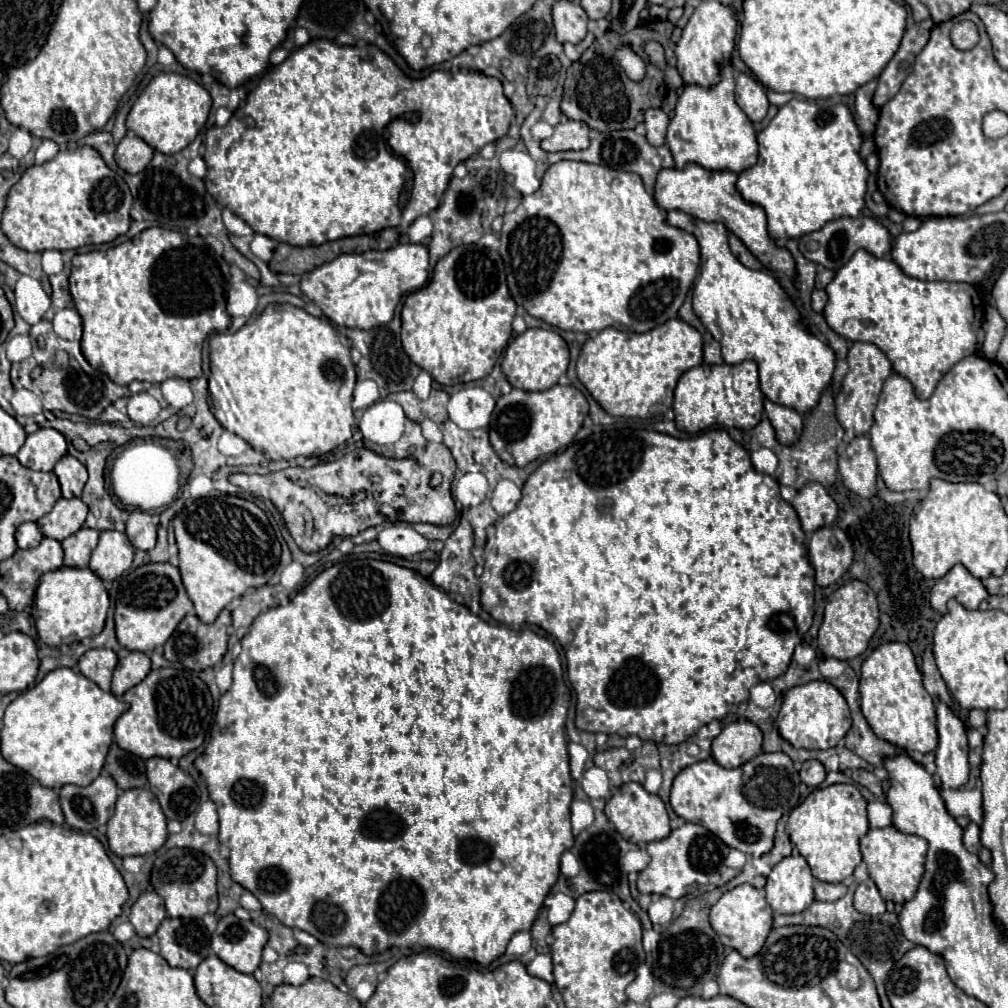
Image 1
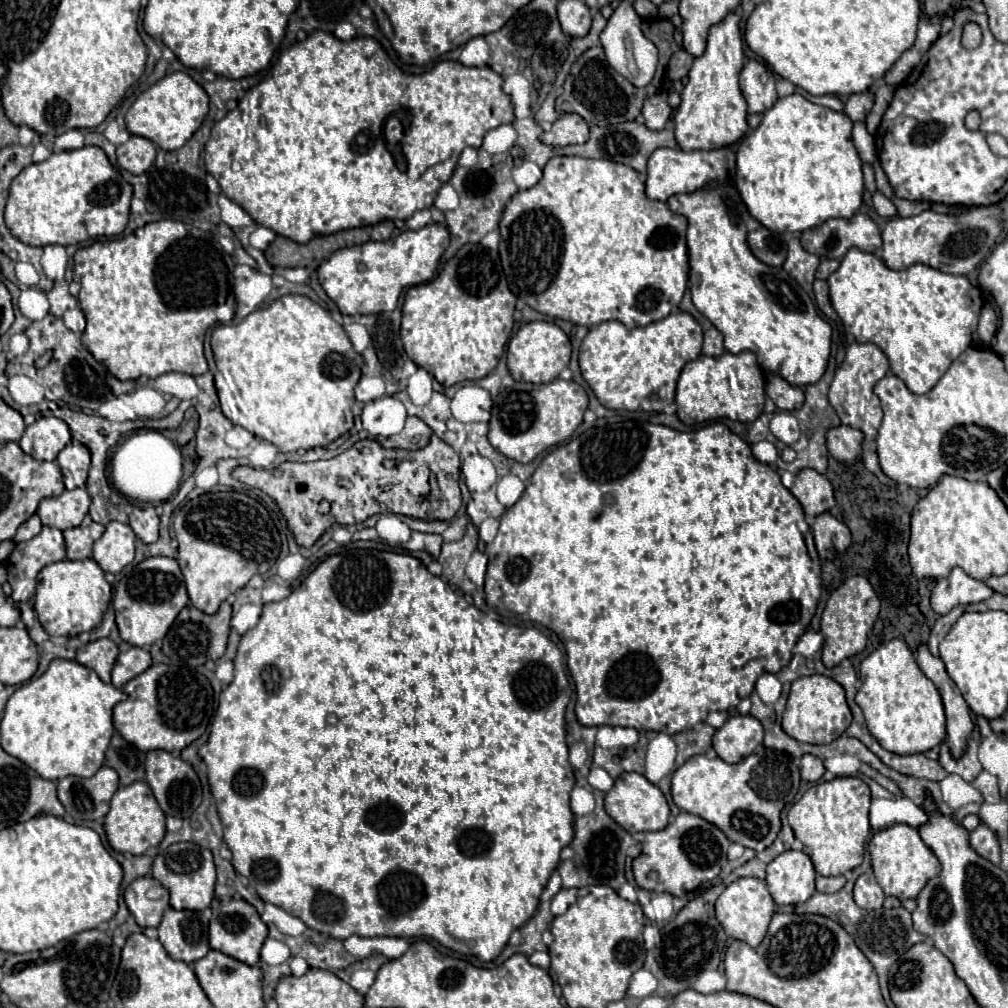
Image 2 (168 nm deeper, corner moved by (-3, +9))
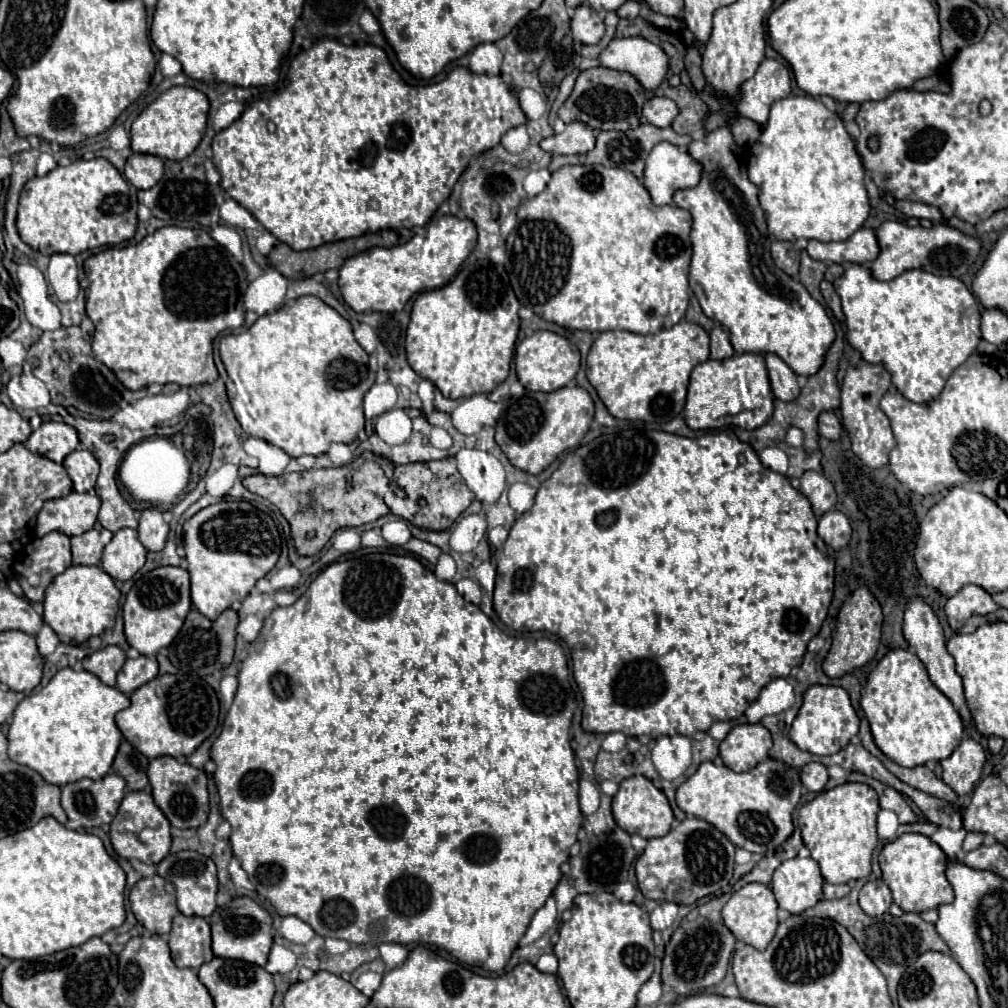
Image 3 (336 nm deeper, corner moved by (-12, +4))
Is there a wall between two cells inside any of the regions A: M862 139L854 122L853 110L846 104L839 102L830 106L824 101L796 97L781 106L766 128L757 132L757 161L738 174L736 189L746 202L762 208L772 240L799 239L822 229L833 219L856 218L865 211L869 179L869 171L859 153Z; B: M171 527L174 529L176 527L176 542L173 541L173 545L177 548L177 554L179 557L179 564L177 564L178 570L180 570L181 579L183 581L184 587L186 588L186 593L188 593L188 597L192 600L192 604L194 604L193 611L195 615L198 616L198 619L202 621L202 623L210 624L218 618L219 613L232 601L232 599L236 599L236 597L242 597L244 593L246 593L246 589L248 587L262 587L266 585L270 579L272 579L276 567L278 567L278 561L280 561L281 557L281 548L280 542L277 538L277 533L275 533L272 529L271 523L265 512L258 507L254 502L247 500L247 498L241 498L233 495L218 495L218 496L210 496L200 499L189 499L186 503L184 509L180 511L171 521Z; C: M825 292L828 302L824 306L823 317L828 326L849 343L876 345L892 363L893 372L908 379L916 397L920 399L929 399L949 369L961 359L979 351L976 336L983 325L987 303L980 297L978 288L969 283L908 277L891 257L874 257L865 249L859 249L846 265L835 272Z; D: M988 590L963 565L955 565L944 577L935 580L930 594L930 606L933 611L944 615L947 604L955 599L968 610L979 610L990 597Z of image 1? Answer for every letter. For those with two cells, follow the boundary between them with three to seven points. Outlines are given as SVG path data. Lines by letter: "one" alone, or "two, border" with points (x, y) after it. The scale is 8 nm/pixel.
A: one
B: one
C: one
D: one

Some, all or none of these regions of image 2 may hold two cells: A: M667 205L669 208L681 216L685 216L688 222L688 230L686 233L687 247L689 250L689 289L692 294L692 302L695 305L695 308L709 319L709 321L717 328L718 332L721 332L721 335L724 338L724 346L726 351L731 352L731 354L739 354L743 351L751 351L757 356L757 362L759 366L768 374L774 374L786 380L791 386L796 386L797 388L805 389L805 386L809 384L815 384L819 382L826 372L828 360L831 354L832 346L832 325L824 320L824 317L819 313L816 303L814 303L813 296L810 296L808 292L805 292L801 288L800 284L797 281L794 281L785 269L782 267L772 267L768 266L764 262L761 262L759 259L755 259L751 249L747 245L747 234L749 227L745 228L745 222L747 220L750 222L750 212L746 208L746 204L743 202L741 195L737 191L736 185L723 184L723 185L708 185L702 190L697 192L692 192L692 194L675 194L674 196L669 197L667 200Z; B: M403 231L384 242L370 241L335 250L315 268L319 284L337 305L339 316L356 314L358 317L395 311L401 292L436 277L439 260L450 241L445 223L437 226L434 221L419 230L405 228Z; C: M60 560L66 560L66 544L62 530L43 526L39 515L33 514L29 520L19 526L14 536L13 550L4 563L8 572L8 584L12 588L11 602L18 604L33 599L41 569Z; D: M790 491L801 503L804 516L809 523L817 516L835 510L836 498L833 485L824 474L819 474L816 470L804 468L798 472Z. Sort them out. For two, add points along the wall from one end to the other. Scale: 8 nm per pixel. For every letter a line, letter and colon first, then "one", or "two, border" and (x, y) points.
A: one
B: one
C: two, border (43, 526), (33, 537), (14, 543)
D: one

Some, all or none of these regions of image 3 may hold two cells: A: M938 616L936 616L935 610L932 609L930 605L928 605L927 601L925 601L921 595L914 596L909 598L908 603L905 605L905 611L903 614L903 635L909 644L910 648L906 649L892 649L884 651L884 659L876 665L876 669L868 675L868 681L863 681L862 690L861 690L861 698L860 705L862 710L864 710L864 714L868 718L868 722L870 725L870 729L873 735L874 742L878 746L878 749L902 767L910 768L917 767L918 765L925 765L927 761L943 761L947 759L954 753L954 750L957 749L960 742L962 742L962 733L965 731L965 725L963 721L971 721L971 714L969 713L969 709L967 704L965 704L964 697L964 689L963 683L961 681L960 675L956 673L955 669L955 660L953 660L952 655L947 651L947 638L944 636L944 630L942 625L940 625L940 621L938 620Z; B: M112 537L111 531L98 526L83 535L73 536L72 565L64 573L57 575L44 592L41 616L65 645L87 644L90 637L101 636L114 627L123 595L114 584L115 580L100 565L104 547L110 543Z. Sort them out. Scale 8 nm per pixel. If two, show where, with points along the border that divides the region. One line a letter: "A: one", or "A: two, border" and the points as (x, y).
A: two, border (909, 648), (915, 652), (925, 667), (929, 680), (951, 702), (963, 720)
B: two, border (72, 565), (86, 565), (99, 565)

